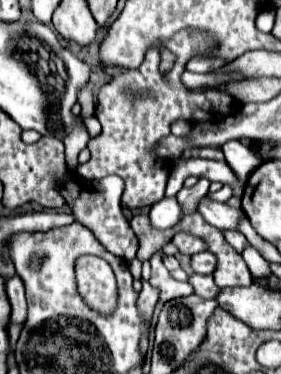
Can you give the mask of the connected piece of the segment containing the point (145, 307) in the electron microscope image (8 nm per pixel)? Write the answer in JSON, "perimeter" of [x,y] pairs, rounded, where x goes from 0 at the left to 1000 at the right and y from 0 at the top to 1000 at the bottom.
{"perimeter":[[[502,746],[502,754],[505,773],[502,783],[495,783],[495,799],[488,799],[488,816],[495,816],[495,832],[509,837],[509,848],[537,853],[544,821],[552,821],[552,810],[566,799],[566,773],[509,746]]]}

